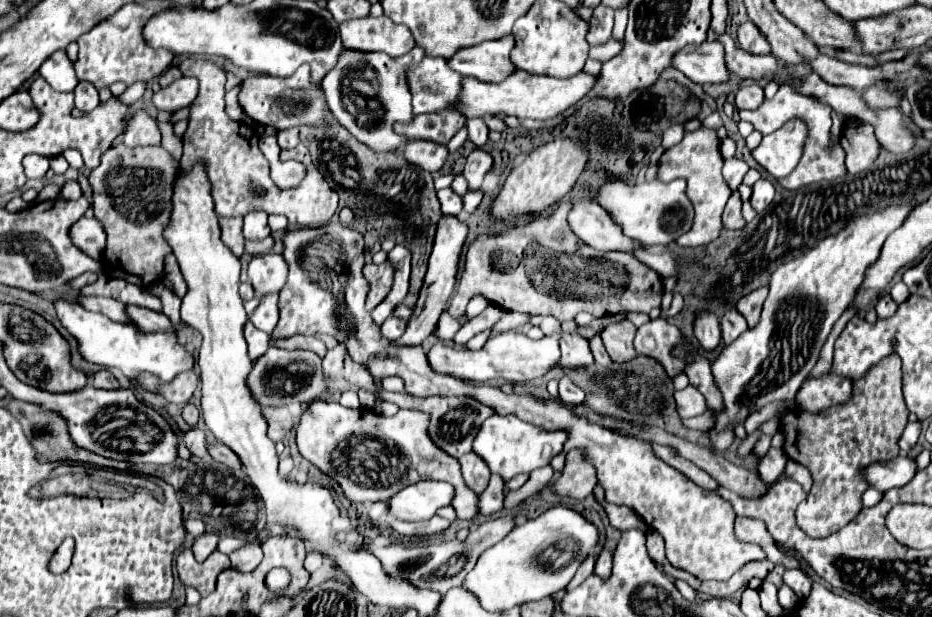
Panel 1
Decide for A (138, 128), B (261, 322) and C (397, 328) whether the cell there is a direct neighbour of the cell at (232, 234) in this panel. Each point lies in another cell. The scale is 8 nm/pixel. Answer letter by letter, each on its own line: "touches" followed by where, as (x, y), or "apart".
A: apart
B: apart
C: apart

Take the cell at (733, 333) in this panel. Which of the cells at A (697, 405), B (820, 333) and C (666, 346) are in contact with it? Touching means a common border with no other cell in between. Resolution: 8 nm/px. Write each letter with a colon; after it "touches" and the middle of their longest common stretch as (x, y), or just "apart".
A: apart
B: touches (736, 339)
C: apart

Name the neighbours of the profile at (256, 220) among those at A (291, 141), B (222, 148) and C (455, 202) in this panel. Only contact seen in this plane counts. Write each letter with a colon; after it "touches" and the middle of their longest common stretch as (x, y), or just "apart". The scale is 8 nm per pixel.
A: apart
B: touches (256, 210)
C: apart

